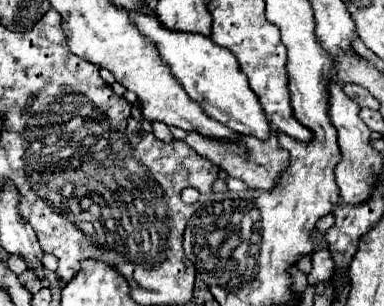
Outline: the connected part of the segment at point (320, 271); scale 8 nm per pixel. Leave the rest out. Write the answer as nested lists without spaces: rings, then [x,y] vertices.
[[[320,248],[312,254],[312,270],[307,275],[309,285],[330,279],[334,274],[334,261],[327,248]]]

